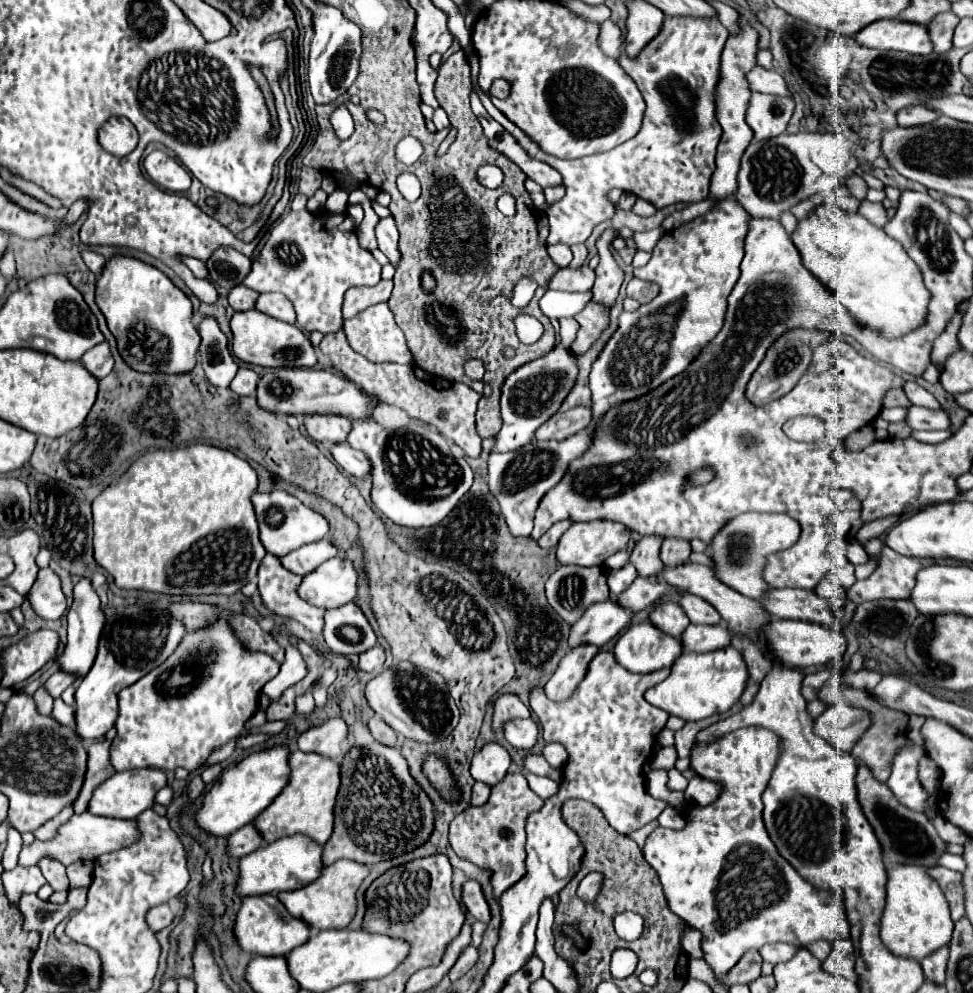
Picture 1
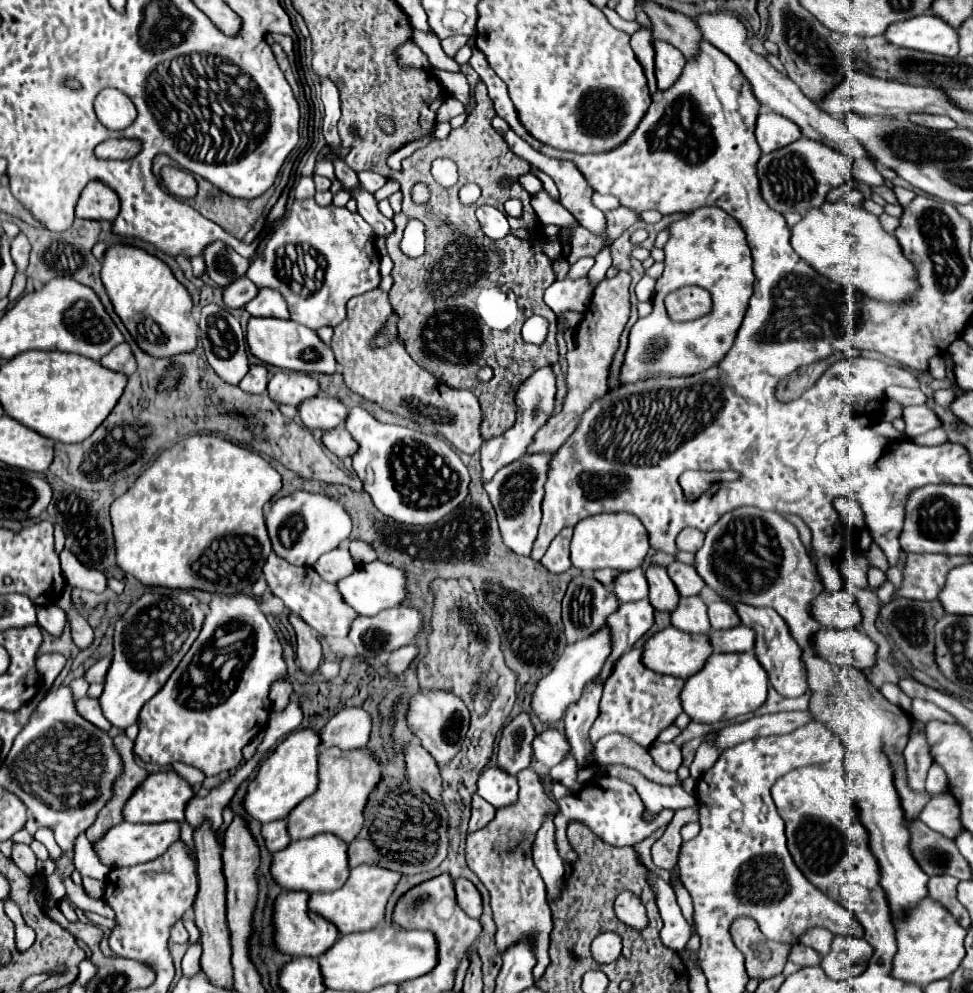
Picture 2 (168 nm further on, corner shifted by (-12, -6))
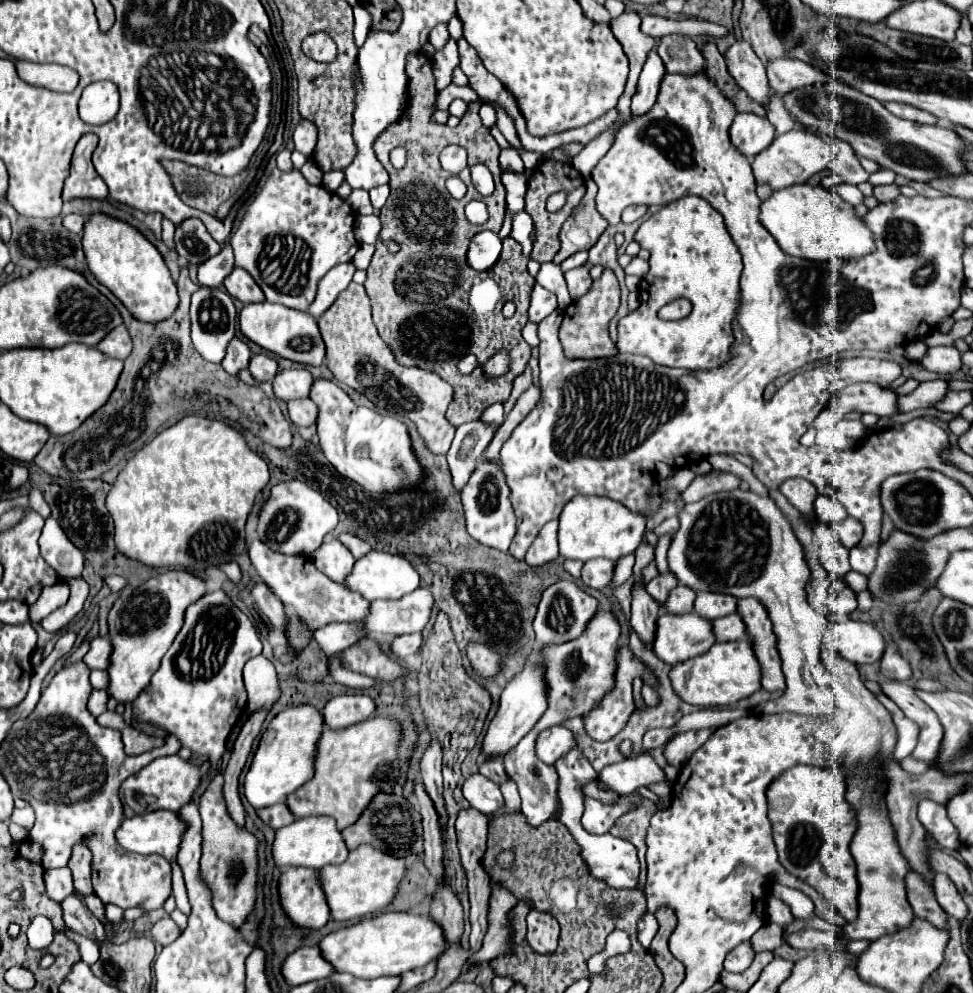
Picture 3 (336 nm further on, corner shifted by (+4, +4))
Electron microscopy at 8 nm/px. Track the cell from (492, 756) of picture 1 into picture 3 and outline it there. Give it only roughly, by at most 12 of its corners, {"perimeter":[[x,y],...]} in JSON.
{"perimeter":[[480,772],[462,794],[472,808],[492,816],[504,804],[500,788]]}

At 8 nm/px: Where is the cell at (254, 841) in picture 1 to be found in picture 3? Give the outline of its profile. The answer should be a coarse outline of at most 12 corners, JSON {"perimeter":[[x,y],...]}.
{"perimeter":[[286,804],[262,808],[258,816],[272,830],[296,820]]}

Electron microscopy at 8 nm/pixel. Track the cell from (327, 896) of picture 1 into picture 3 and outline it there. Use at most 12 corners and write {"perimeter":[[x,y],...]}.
{"perimeter":[[360,846],[318,880],[330,916],[382,910],[406,860]]}

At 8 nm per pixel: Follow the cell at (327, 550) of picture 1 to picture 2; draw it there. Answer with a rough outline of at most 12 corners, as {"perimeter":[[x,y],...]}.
{"perimeter":[[348,548],[320,556],[314,570],[336,584],[356,570]]}

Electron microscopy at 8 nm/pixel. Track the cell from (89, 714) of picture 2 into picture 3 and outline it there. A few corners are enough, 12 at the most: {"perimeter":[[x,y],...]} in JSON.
{"perimeter":[[92,690],[88,698],[90,714],[100,716],[106,710],[104,690]]}

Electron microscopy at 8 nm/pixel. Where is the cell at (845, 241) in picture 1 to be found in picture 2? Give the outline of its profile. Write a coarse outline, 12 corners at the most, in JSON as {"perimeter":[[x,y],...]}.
{"perimeter":[[844,200],[808,210],[794,252],[884,302],[918,288],[878,218]]}

